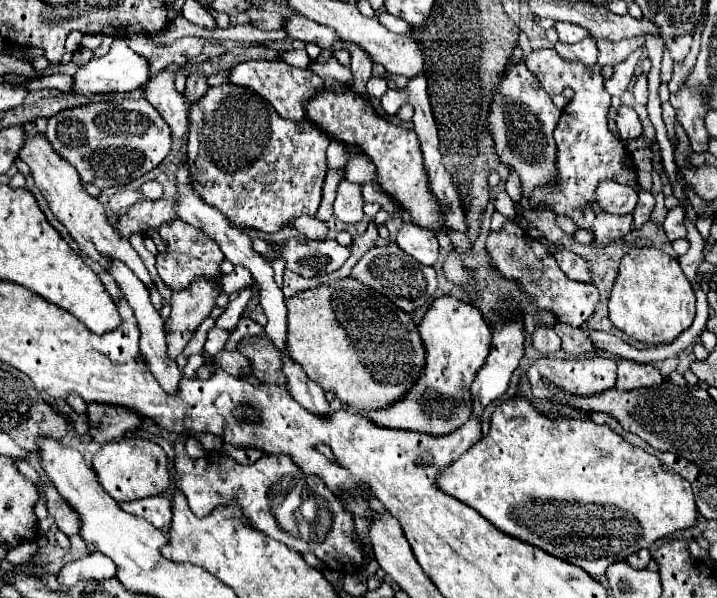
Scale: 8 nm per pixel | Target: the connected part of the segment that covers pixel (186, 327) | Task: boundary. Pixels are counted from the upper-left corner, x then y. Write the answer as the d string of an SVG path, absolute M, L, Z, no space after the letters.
M218 272L216 276L198 276L194 284L190 284L190 288L174 292L172 314L166 320L166 338L170 356L176 358L184 350L194 330L216 308L222 276L224 276L222 272Z

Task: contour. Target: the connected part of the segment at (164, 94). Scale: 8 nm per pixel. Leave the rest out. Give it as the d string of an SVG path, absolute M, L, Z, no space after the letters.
M164 68L150 76L148 84L144 86L144 96L168 122L172 136L182 138L188 126L188 112L182 94L174 88L174 72Z

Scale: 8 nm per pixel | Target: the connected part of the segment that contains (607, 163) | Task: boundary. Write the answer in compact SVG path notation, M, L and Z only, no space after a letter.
M620 40L620 42L598 42L598 64L594 68L586 68L584 64L570 62L558 56L554 48L534 50L526 58L528 70L540 80L540 86L548 90L554 98L564 88L574 90L574 98L564 106L560 122L554 130L556 140L556 180L554 190L536 188L528 202L530 204L548 204L556 214L566 214L574 220L578 228L588 228L594 234L592 246L604 248L612 244L614 238L622 238L632 230L632 214L614 216L598 206L596 188L602 180L616 180L620 184L630 184L638 188L638 170L632 162L630 152L626 146L614 138L608 128L608 110L610 110L610 94L604 90L604 78L600 74L602 66L610 64L616 66L624 62L640 44L642 40Z

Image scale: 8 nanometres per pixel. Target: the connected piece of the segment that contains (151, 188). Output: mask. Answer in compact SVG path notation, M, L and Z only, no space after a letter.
M146 182L140 186L140 192L146 200L158 200L162 198L162 186L158 182Z

